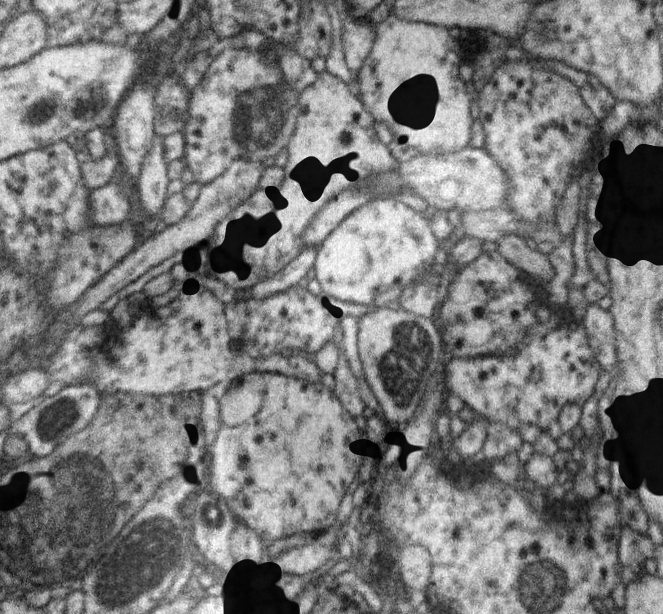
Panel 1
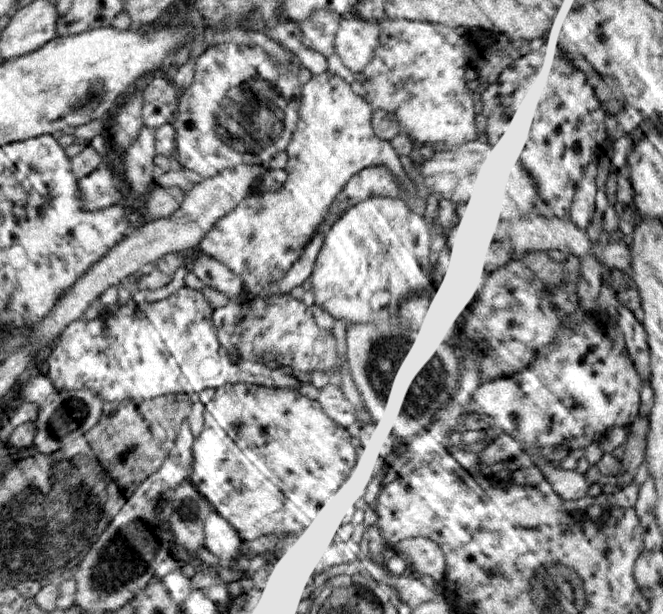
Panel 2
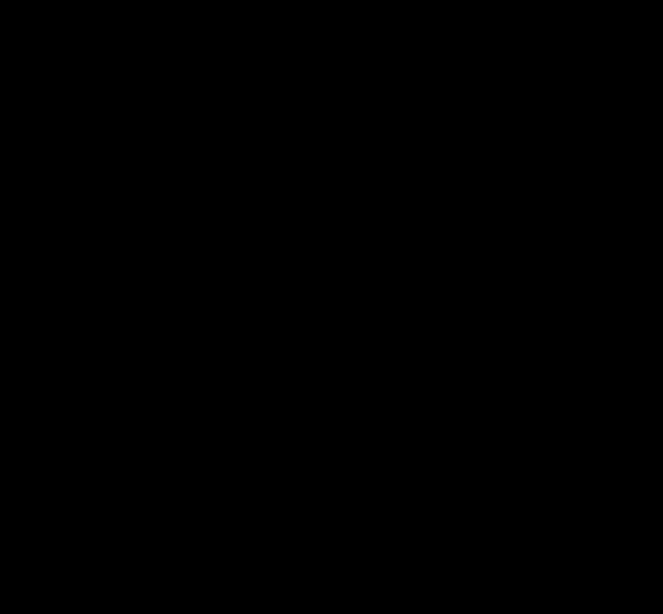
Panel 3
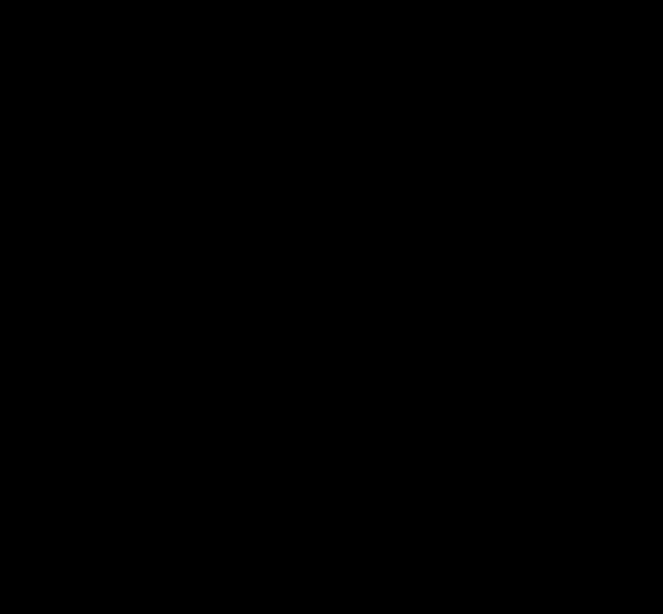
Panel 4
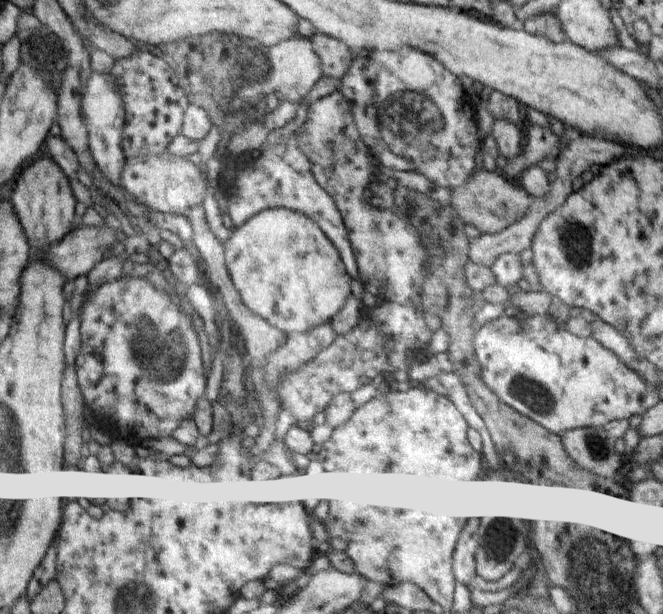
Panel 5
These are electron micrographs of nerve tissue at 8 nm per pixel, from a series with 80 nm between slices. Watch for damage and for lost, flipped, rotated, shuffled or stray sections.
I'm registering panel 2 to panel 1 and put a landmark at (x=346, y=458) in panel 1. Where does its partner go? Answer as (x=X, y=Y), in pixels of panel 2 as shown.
(x=333, y=462)

